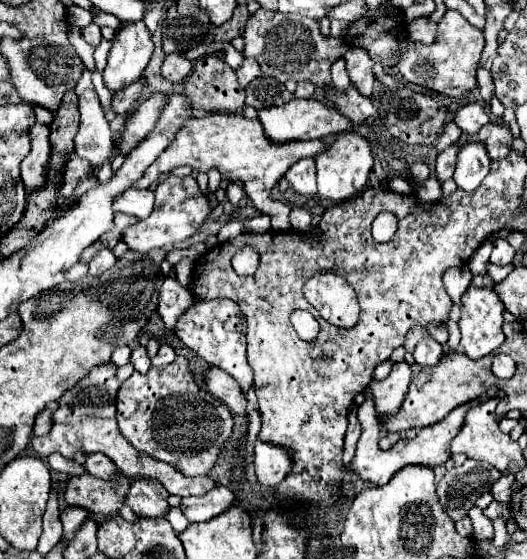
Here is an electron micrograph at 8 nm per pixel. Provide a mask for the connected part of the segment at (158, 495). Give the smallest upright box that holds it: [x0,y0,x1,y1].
[125,477,169,519]

